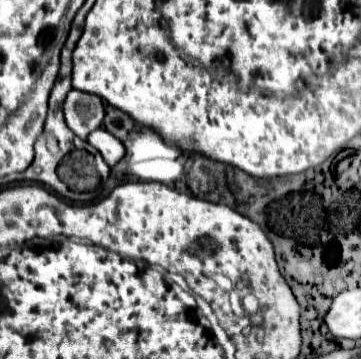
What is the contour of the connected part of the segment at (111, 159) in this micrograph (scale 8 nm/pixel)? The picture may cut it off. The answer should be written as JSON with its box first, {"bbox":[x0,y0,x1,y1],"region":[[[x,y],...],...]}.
{"bbox":[86,128,124,166],"region":[[[102,128],[90,132],[86,142],[92,144],[96,150],[100,150],[100,154],[102,154],[104,162],[108,162],[108,166],[114,166],[124,156],[124,146],[120,144],[120,140],[116,140],[110,132],[106,132]]]}

